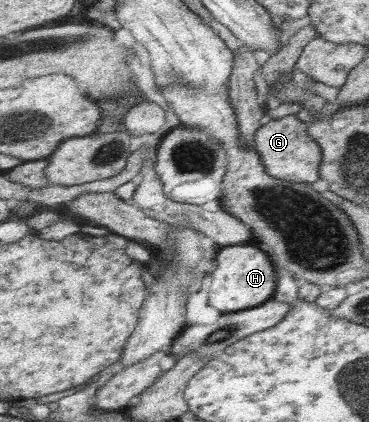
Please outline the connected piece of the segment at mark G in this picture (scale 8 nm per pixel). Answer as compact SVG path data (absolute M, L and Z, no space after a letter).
M295 114L276 120L267 118L258 130L252 148L261 155L266 170L274 178L298 183L318 182L322 177L323 154L312 135L312 124L302 122Z

